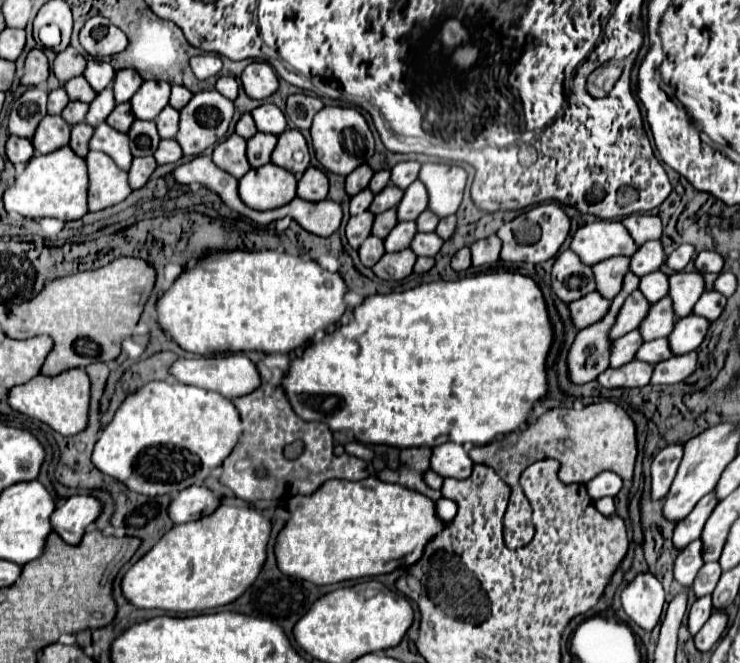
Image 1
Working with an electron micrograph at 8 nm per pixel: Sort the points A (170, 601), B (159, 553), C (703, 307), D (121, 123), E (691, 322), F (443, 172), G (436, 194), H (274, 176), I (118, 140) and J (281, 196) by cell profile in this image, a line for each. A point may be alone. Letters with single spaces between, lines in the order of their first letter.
A B
C
D
E
F G
H J
I

